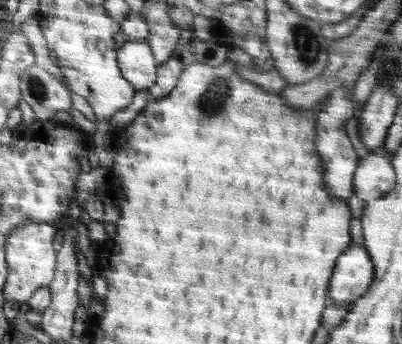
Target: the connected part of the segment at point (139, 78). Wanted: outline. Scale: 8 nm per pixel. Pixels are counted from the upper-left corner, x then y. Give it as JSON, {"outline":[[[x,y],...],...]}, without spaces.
{"outline":[[[146,41],[124,42],[124,45],[118,49],[117,60],[122,76],[129,81],[134,90],[142,92],[151,89],[158,81],[159,63]]]}

